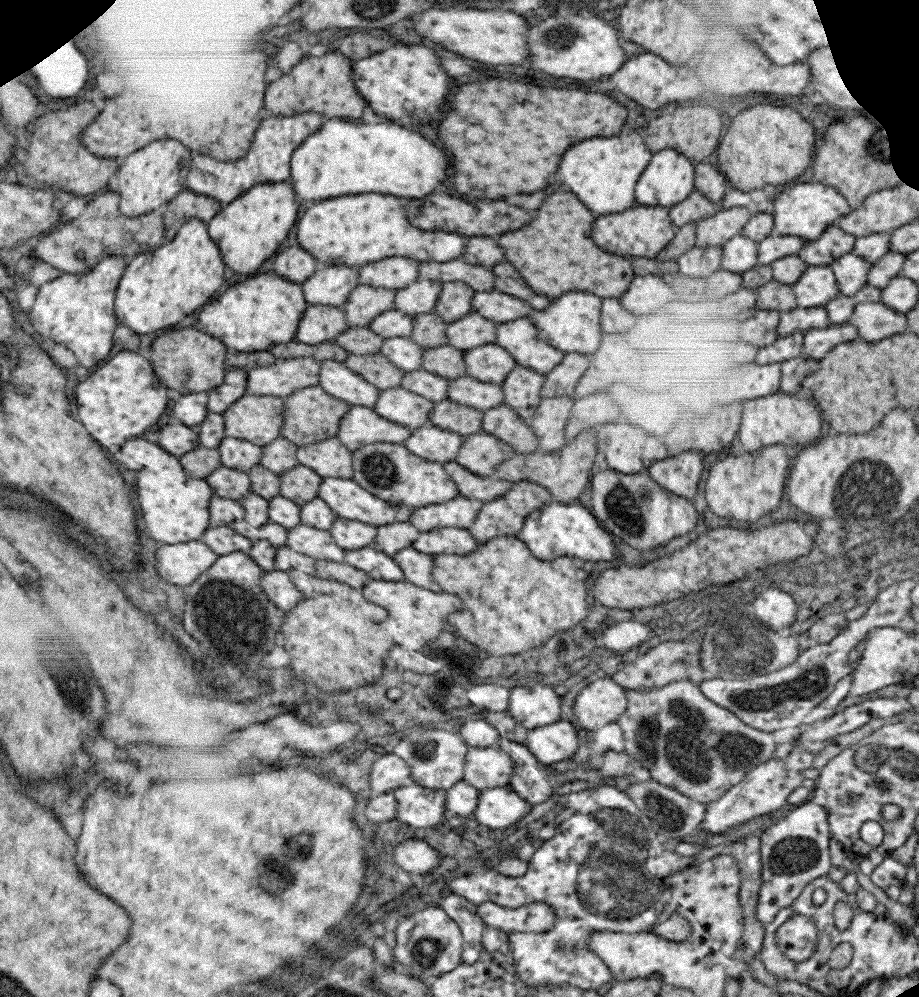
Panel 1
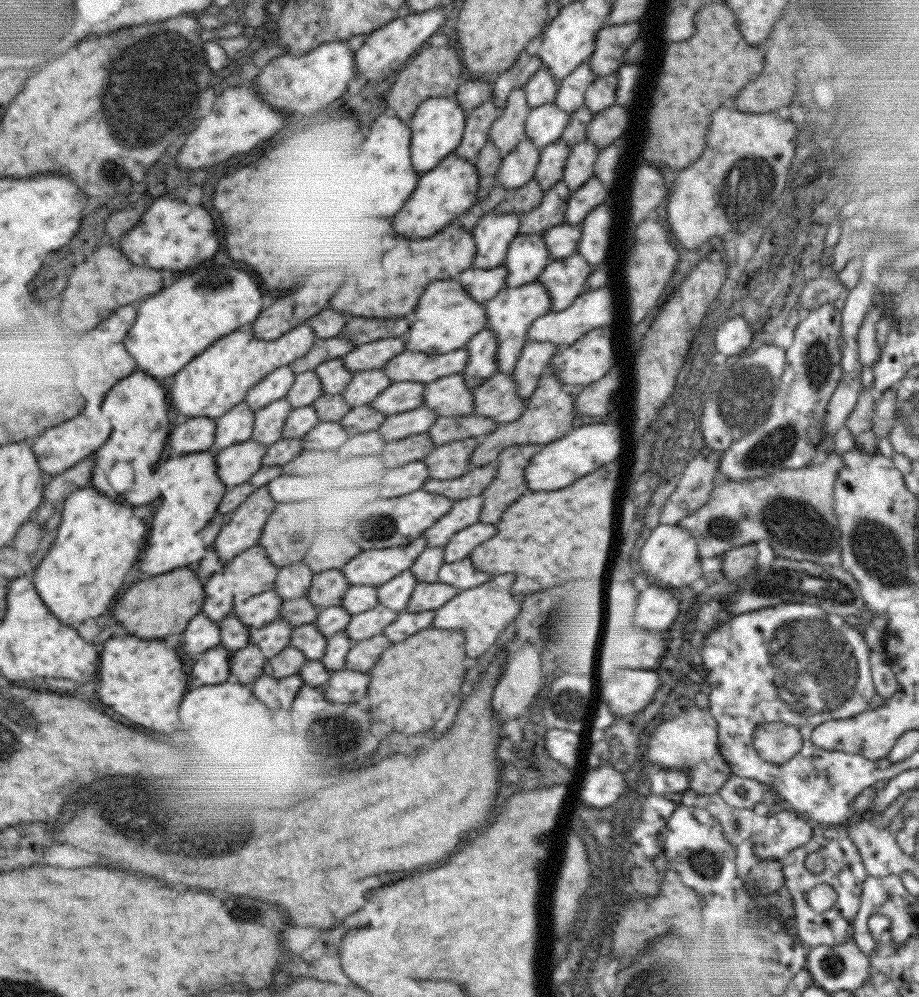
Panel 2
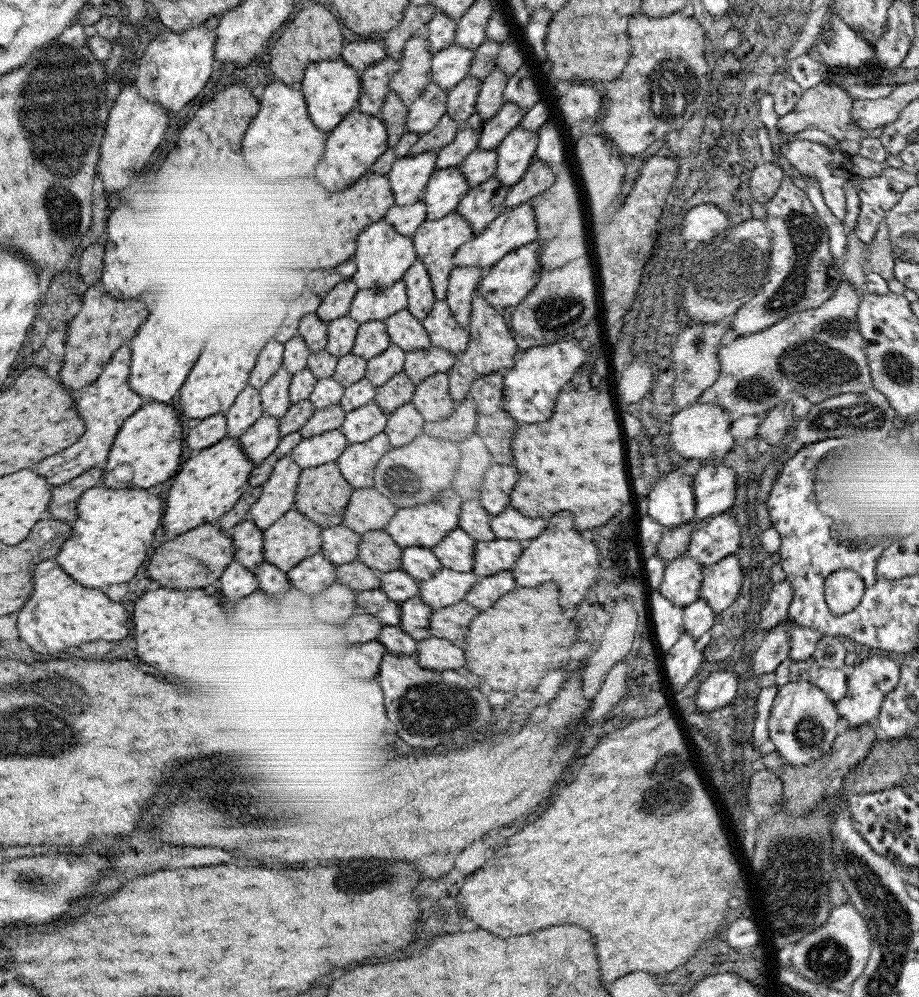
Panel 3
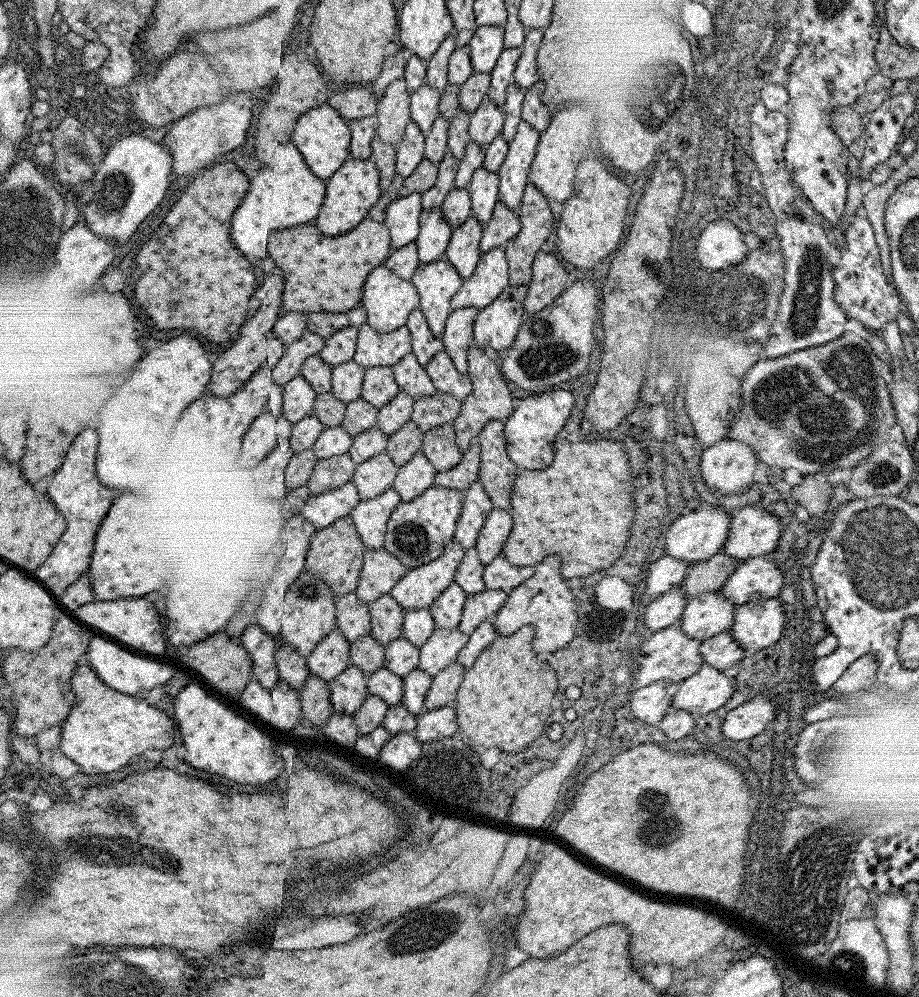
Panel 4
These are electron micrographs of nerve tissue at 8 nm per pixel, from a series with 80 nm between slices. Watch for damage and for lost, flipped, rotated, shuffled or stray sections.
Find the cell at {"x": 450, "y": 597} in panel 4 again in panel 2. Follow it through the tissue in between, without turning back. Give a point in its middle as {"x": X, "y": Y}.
{"x": 395, "y": 593}

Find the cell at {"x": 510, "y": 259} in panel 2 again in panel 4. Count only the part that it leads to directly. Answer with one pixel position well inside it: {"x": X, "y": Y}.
{"x": 432, "y": 234}

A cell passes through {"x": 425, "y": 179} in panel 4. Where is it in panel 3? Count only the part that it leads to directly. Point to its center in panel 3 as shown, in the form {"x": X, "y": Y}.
{"x": 443, "y": 134}

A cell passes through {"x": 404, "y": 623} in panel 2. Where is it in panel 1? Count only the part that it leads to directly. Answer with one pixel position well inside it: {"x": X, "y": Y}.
{"x": 355, "y": 578}

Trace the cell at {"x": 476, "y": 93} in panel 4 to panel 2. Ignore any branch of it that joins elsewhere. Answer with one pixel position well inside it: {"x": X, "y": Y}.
{"x": 605, "y": 127}

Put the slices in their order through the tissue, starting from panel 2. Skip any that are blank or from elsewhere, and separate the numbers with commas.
2, 3, 1, 4

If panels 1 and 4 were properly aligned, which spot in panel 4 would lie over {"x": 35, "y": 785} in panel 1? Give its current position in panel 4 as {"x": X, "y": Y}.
{"x": 467, "y": 987}

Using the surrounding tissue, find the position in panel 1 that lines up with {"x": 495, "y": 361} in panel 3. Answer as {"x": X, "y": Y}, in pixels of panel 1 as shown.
{"x": 552, "y": 481}

